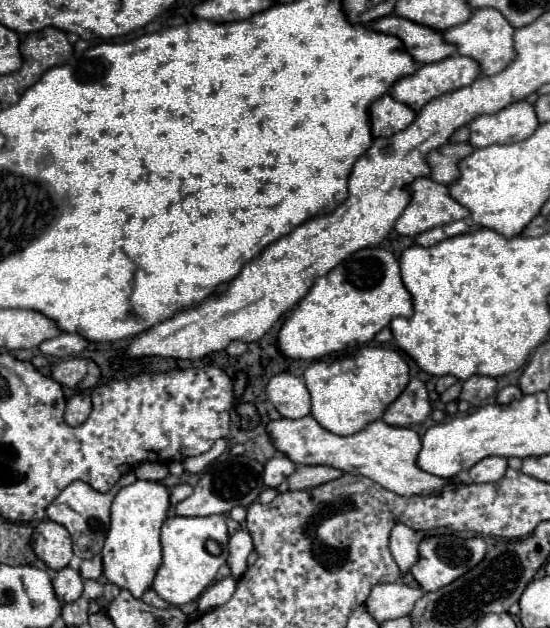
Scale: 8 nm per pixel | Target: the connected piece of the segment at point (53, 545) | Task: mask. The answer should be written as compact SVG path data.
M43 520L35 526L35 532L31 536L31 546L37 558L43 560L51 570L65 568L73 556L71 536L67 528L51 520Z

